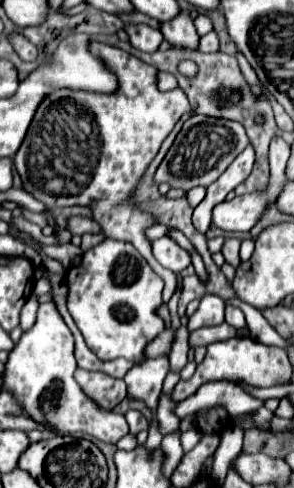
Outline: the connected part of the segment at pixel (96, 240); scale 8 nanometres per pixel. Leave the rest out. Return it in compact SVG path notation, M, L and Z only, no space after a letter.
M85 233L85 235L83 235L83 243L81 243L81 249L83 249L83 251L89 251L91 247L99 245L103 239L107 239L103 233Z

